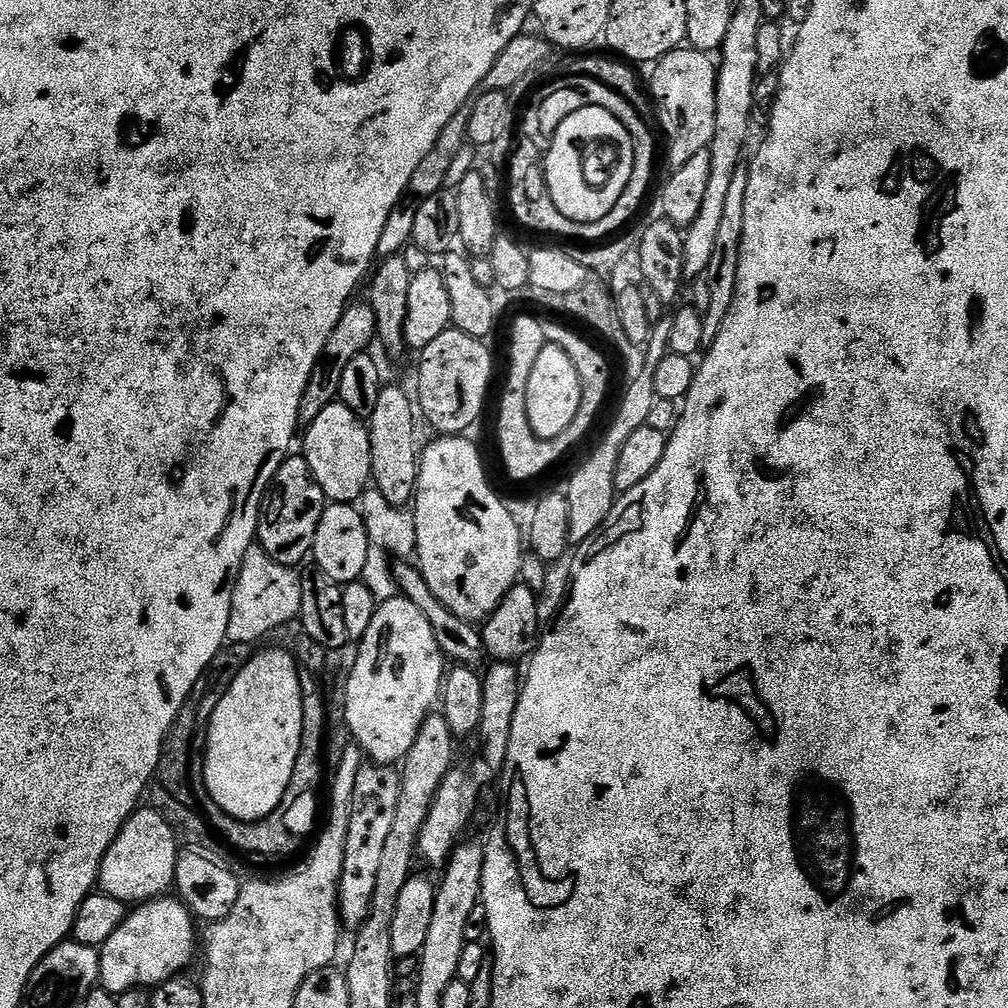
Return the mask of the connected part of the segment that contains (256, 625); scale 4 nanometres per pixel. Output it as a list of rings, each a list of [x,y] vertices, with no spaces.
[[[254,546],[242,558],[240,573],[232,591],[228,644],[251,646],[255,640],[271,634],[275,628],[295,621],[302,606],[301,573],[295,567],[274,562],[263,548]]]

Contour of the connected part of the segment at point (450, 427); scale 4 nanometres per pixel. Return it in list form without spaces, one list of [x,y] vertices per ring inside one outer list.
[[[453,326],[434,338],[430,345],[421,349],[420,364],[416,368],[416,375],[419,378],[418,394],[422,402],[422,410],[437,433],[441,435],[467,433],[466,430],[481,416],[494,368],[492,354],[486,345],[484,340],[476,339],[464,331],[458,331]]]

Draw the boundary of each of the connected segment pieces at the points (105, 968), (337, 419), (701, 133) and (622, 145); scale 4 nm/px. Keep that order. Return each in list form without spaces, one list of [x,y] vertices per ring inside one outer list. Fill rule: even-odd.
[[[165,894],[137,904],[125,915],[122,926],[110,934],[100,953],[99,983],[110,993],[131,988],[151,989],[171,976],[181,975],[198,956],[197,921],[175,895]]]
[[[342,403],[331,404],[303,429],[302,455],[310,466],[325,501],[334,504],[356,504],[368,491],[372,478],[368,425]]]
[[[681,46],[655,61],[652,72],[650,96],[658,113],[658,124],[664,127],[668,139],[668,160],[673,169],[686,166],[698,150],[707,148],[718,126],[716,115],[717,65],[706,52],[698,52],[691,46]]]
[[[590,106],[569,112],[561,124],[555,125],[552,145],[546,148],[544,169],[554,206],[581,222],[598,222],[614,210],[614,202],[622,198],[626,182],[634,170],[634,146],[626,126],[610,114],[610,110]]]

